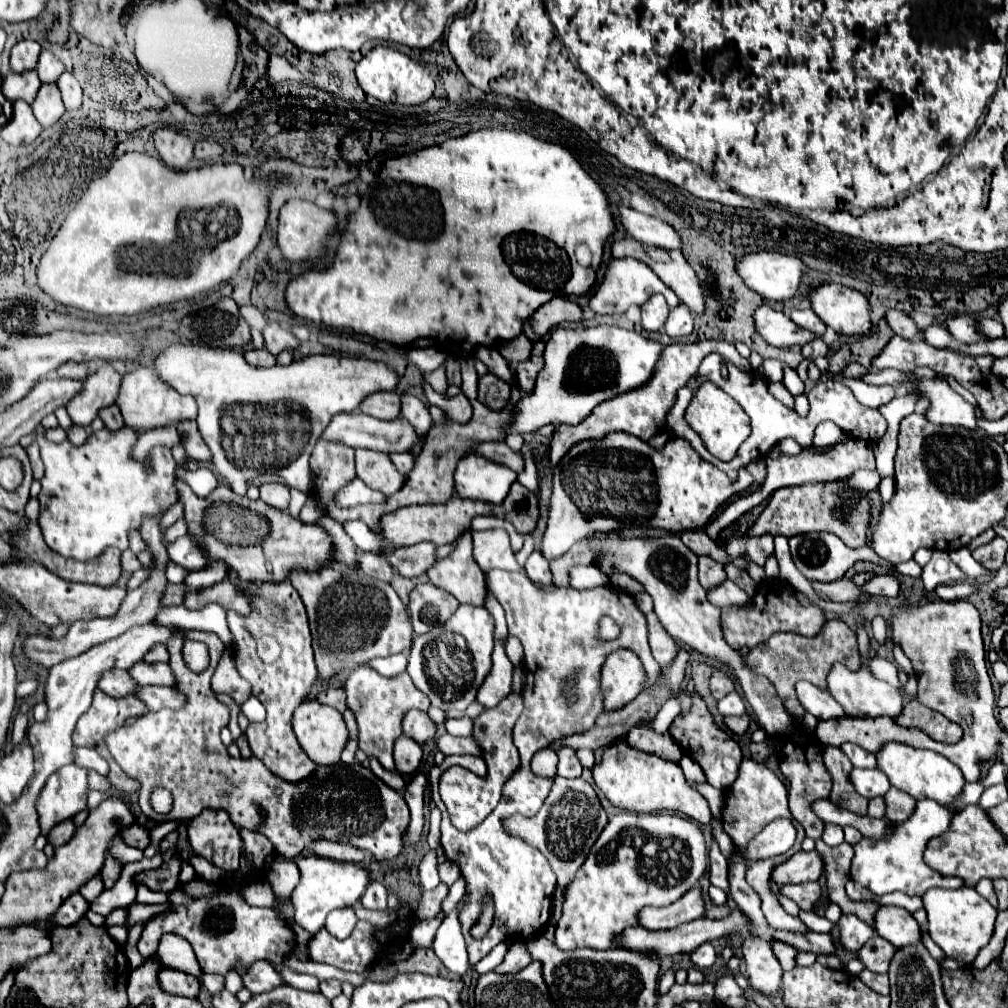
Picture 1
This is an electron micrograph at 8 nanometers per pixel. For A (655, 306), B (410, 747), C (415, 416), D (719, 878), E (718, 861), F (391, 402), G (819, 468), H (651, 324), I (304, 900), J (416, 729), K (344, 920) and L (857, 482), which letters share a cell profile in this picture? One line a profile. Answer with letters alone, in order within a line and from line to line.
A H
B
C
D E
F
G
I
J
K
L

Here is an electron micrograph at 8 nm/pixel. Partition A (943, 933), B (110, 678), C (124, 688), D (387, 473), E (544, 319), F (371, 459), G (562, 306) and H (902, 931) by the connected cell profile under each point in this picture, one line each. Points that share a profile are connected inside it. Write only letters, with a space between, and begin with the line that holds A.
A
B C
D F
E G
H

